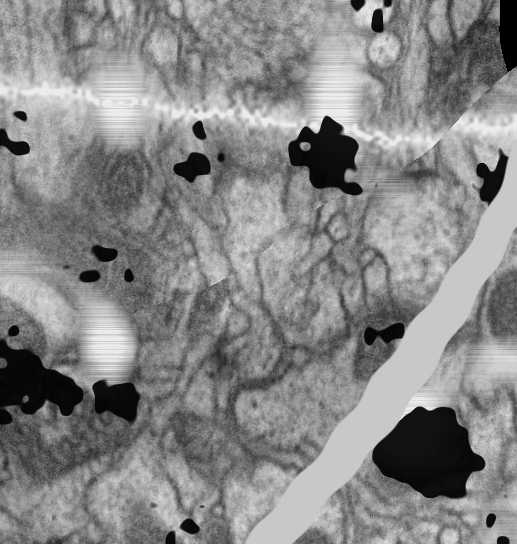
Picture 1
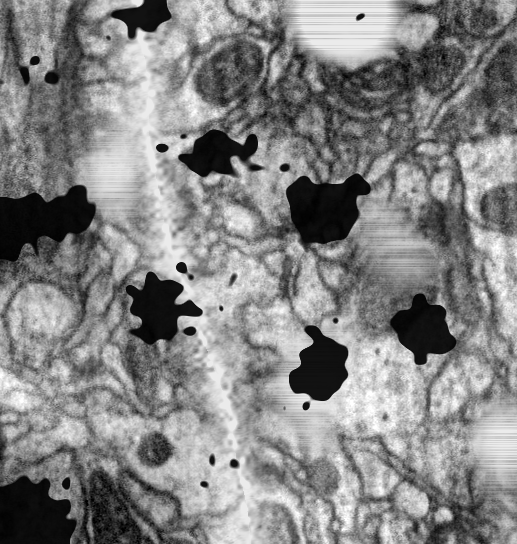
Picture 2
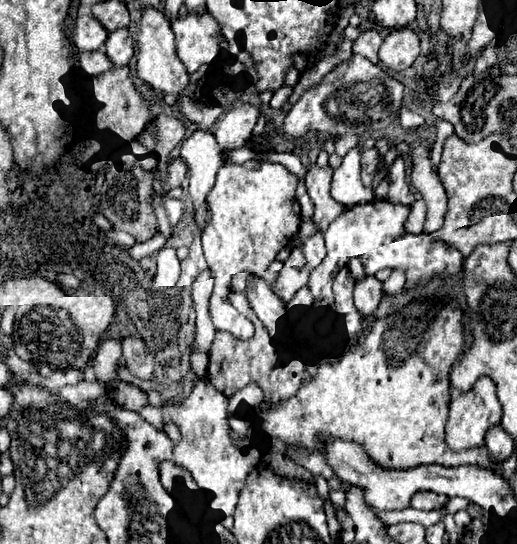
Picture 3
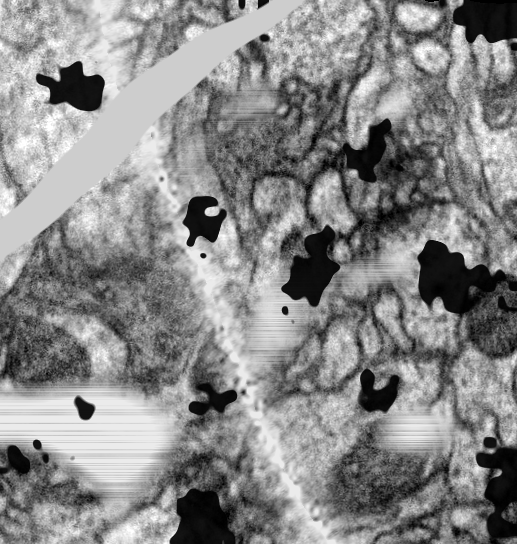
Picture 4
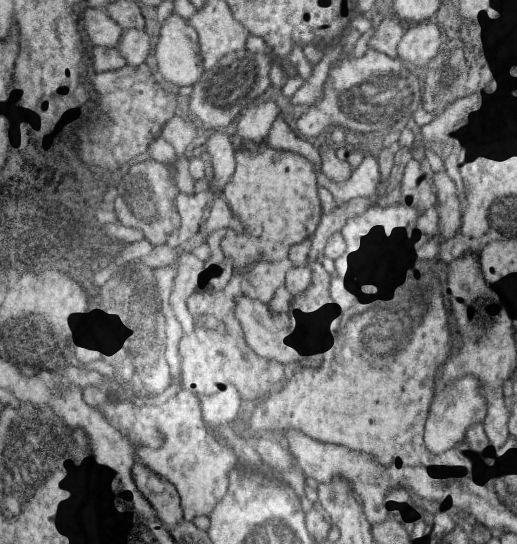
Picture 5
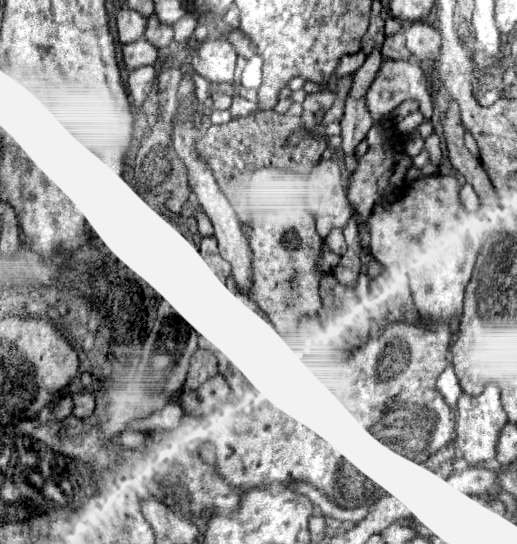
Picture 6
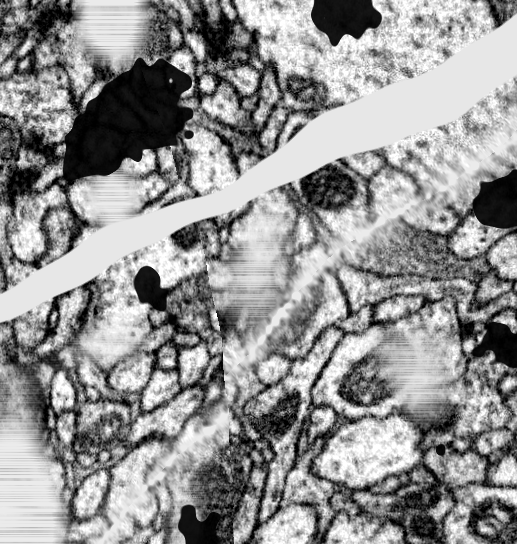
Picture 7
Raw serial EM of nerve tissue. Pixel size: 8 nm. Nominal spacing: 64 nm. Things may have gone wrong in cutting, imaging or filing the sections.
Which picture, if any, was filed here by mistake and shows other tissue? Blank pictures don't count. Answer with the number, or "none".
7

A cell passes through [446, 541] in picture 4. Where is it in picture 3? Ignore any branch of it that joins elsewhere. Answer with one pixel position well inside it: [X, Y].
[436, 535]

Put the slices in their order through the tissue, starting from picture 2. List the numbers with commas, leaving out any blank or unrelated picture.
2, 5, 3, 1, 6, 4

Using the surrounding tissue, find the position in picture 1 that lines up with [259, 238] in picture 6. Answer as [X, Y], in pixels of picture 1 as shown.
[239, 251]

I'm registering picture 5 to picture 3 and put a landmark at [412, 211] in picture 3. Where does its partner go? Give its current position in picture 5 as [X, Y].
[432, 208]

